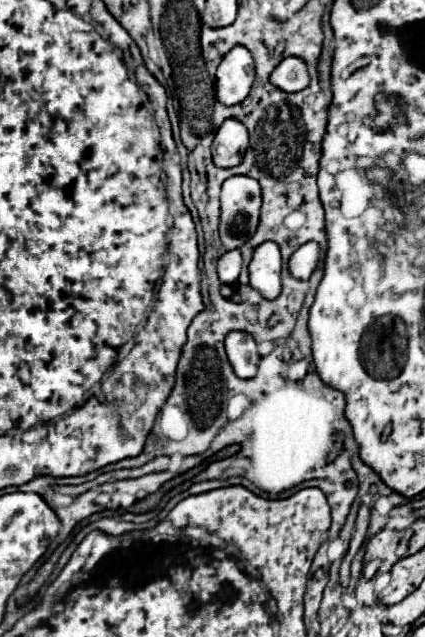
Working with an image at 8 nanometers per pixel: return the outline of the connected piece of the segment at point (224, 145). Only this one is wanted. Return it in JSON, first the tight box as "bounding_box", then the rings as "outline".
{"bounding_box":[213,119,247,169],"outline":[[[227,119],[213,141],[213,163],[223,169],[239,165],[239,161],[243,161],[247,145],[247,127],[235,119]]]}

